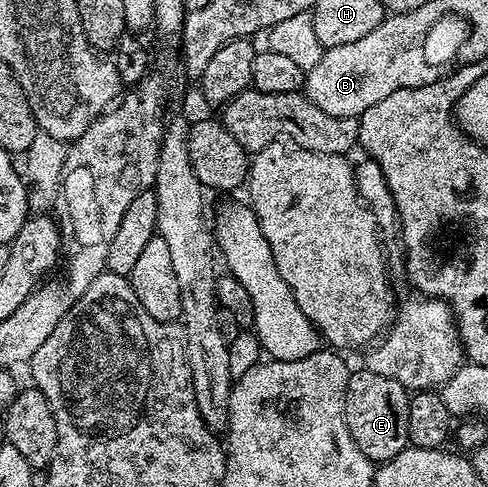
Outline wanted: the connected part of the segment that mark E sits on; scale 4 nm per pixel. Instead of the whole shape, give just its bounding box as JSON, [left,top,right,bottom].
[343,370,409,462]

